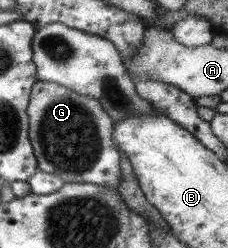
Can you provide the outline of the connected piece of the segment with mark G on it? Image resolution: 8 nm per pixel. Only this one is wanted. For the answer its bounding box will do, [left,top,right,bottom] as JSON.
[26,81,119,190]

